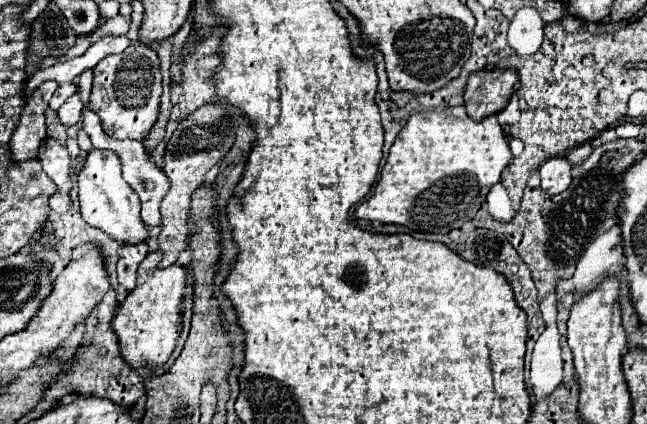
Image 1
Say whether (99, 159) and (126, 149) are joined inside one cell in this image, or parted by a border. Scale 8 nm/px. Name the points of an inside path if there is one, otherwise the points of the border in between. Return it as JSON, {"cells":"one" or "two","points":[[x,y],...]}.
{"cells":"two","points":[[93,147],[111,150],[118,155],[122,165],[122,176],[139,196],[141,217],[147,226]]}

